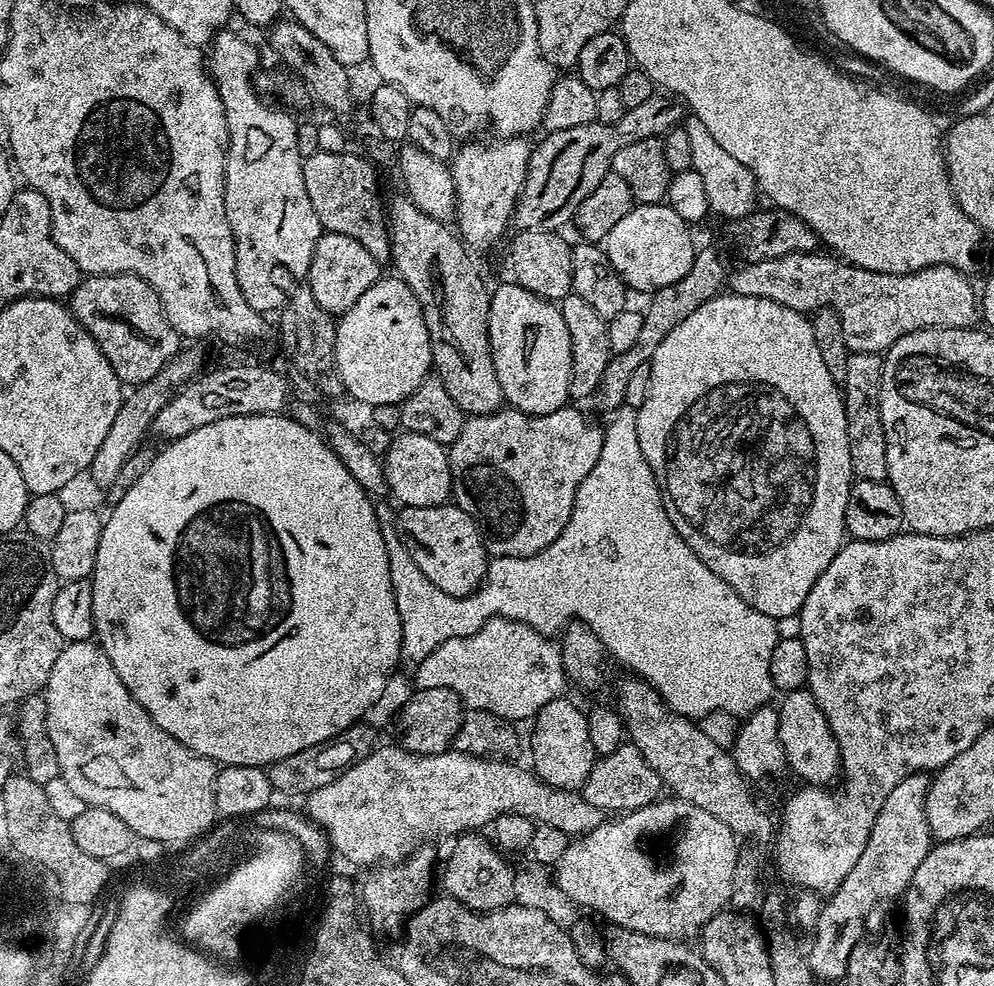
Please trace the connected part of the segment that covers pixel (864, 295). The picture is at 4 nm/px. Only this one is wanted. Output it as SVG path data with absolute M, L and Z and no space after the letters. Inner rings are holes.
M817 250L815 252L795 252L794 254L786 254L782 258L766 258L762 262L754 262L749 264L747 262L739 265L741 268L729 275L726 284L729 289L737 296L749 296L750 298L766 298L778 302L782 306L786 306L795 312L802 312L805 314L815 314L821 308L832 308L834 314L838 318L838 322L842 324L842 338L846 342L849 353L853 352L879 352L881 354L887 352L890 346L894 346L894 342L898 342L898 338L902 338L906 334L914 334L923 328L966 328L971 329L978 320L978 292L972 289L972 284L967 280L965 273L959 268L951 268L949 264L938 264L935 268L925 268L922 272L907 272L899 276L898 274L886 274L885 272L875 272L874 270L866 270L860 268L856 264L849 264L847 260L840 259L835 254L825 254L823 251Z

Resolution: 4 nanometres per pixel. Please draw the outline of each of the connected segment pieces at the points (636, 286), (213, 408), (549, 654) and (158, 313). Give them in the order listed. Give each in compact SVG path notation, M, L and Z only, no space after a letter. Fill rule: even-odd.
M667 203L636 204L610 230L602 242L604 253L610 258L614 270L633 293L657 292L662 286L670 286L690 270L698 251L698 244L692 241L693 229Z
M232 364L229 368L216 368L213 372L205 371L197 375L183 390L176 393L158 414L154 428L160 431L164 442L171 442L206 426L231 416L275 416L289 407L288 380L280 372L267 368L264 364Z
M503 616L487 620L473 636L450 638L450 642L442 642L442 646L438 646L434 654L422 658L422 662L415 665L414 672L417 689L454 690L465 709L492 711L511 722L531 721L540 713L542 706L546 706L546 702L557 699L563 693L560 691L566 685L559 643L551 635L535 632L529 624L505 620Z
M129 272L109 276L85 275L71 294L70 307L74 319L88 331L90 338L94 338L94 342L98 346L98 350L102 350L106 362L110 362L121 385L139 386L150 382L150 378L158 375L162 366L169 364L172 357L181 351L182 337L170 326L160 296L145 280Z

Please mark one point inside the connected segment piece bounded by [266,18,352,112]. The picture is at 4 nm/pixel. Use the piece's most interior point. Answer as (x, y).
(327, 78)

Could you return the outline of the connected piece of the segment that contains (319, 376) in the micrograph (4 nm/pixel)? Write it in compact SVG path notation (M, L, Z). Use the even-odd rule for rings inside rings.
M304 284L287 295L283 307L279 309L279 316L278 340L280 336L282 348L293 366L324 395L330 398L343 397L344 383L337 374L336 356L333 354L336 341L336 320L333 315L322 310L313 292Z

